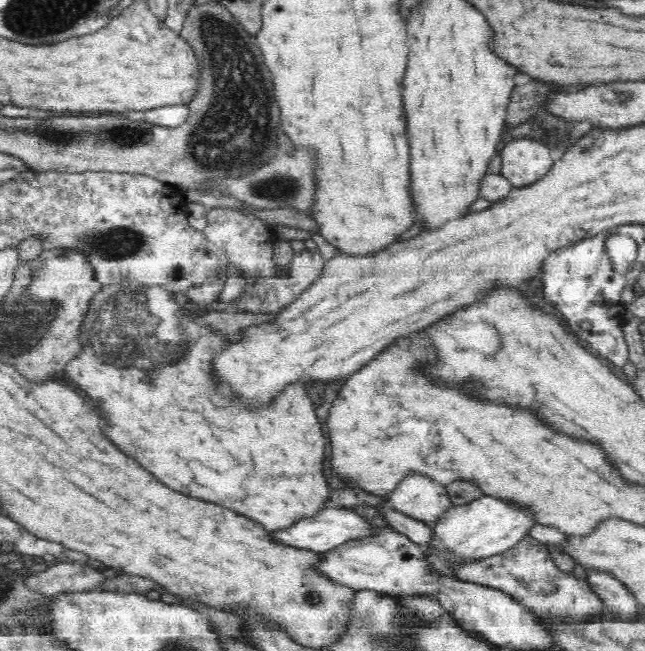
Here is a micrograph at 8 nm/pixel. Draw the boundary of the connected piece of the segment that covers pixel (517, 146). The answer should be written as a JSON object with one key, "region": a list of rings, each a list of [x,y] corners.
{"region":[[[514,140],[502,145],[501,174],[515,187],[534,185],[550,172],[557,154],[535,140]]]}

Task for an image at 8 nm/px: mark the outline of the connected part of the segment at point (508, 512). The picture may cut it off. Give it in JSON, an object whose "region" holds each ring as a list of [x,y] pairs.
{"region":[[[483,493],[480,498],[463,505],[455,505],[445,514],[445,517],[434,526],[436,540],[432,542],[434,546],[426,555],[437,570],[452,574],[448,561],[453,561],[460,555],[474,558],[502,552],[520,542],[536,524],[538,519],[532,506],[520,504],[514,498]]]}

